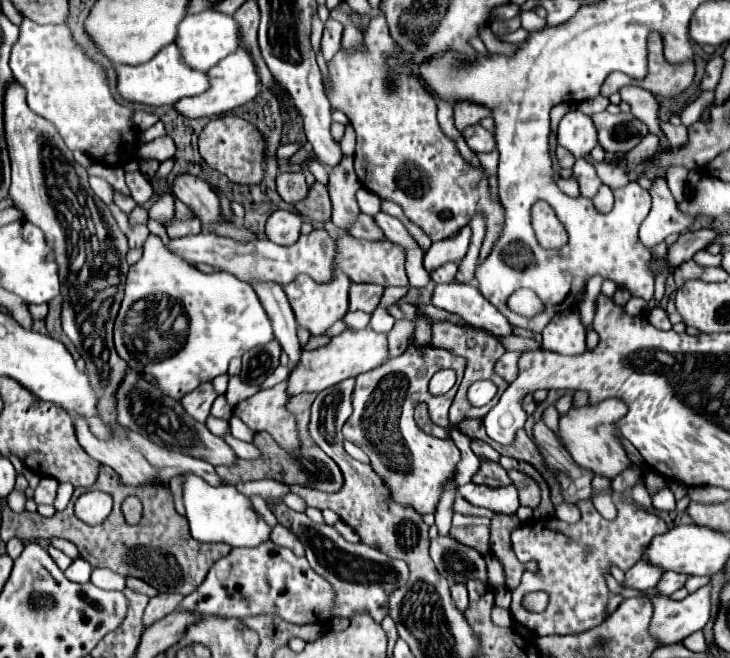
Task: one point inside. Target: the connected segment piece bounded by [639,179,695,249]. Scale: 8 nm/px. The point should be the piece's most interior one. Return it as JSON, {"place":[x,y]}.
{"place":[665,217]}

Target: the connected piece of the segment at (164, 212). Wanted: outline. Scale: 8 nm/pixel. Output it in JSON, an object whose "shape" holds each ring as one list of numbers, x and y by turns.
{"shape":[[167,193,161,195,155,201,155,205,149,209,149,217,157,219,161,223,167,223,169,219,173,219,175,217,175,199,173,199,173,195,167,195]]}

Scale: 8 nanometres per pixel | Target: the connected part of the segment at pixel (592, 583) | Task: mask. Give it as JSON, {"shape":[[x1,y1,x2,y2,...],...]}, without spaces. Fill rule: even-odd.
{"shape":[[591,499,577,503,581,519,573,525,557,519,529,519,521,523,511,533,511,545,521,563,535,559,541,567,539,573,525,571,517,589,513,589,511,615,517,623,531,629,535,635,569,635,581,633,591,627,601,625,607,619,607,603,611,591,605,581,605,573,617,565,621,571,627,571,635,561,643,557,645,547,655,535,667,531,667,523,633,501,617,501,617,517,607,521,593,507],[531,591,547,591,549,605,543,613,531,613,523,607,523,597]]}

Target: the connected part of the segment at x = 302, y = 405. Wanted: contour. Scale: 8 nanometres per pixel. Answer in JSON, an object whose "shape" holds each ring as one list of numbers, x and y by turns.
{"shape":[[299,393,299,395,295,395,287,401,287,409,297,419,297,433,299,433,299,441,301,441,301,447,297,451,287,451,269,433,259,432,254,435,257,437,253,439,253,443,257,445,261,455,257,459,251,459,251,461,239,461,237,459,235,465,217,467,219,477,225,477,227,481,253,481,253,479,263,479,265,477,265,479,275,479,275,481,285,483,285,485,303,485,303,487,319,489,319,491,325,491,325,493,339,491,341,485,343,485,343,475,341,475,337,463,333,459,329,459,327,453,321,447,317,447,313,443,313,439,309,437,309,431,307,431,309,407,315,401,315,397,317,397,317,393]]}

